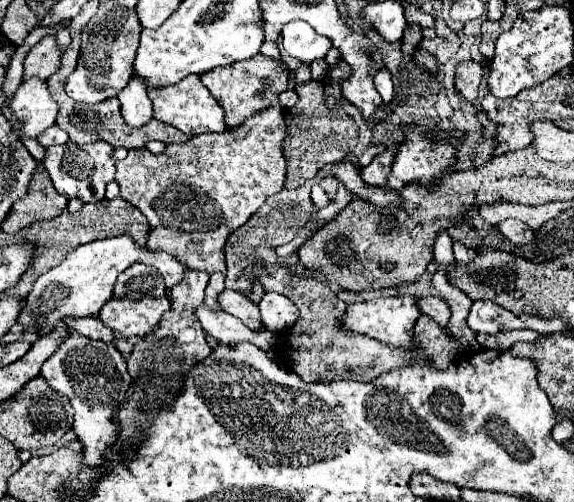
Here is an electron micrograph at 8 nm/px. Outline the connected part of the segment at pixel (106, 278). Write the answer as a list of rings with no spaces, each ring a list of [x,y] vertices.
[[[127,234],[77,246],[65,256],[65,260],[59,266],[47,270],[41,278],[37,278],[33,290],[25,298],[25,306],[19,314],[19,326],[25,330],[23,334],[25,340],[33,342],[35,332],[39,332],[45,326],[55,328],[63,316],[85,316],[85,314],[97,316],[101,306],[113,296],[113,286],[117,276],[135,262],[145,262],[149,266],[155,266],[159,274],[165,278],[167,290],[171,290],[177,284],[177,278],[181,278],[181,266],[183,266],[181,262],[177,262],[171,254],[163,250],[149,250],[145,246],[139,246]]]

